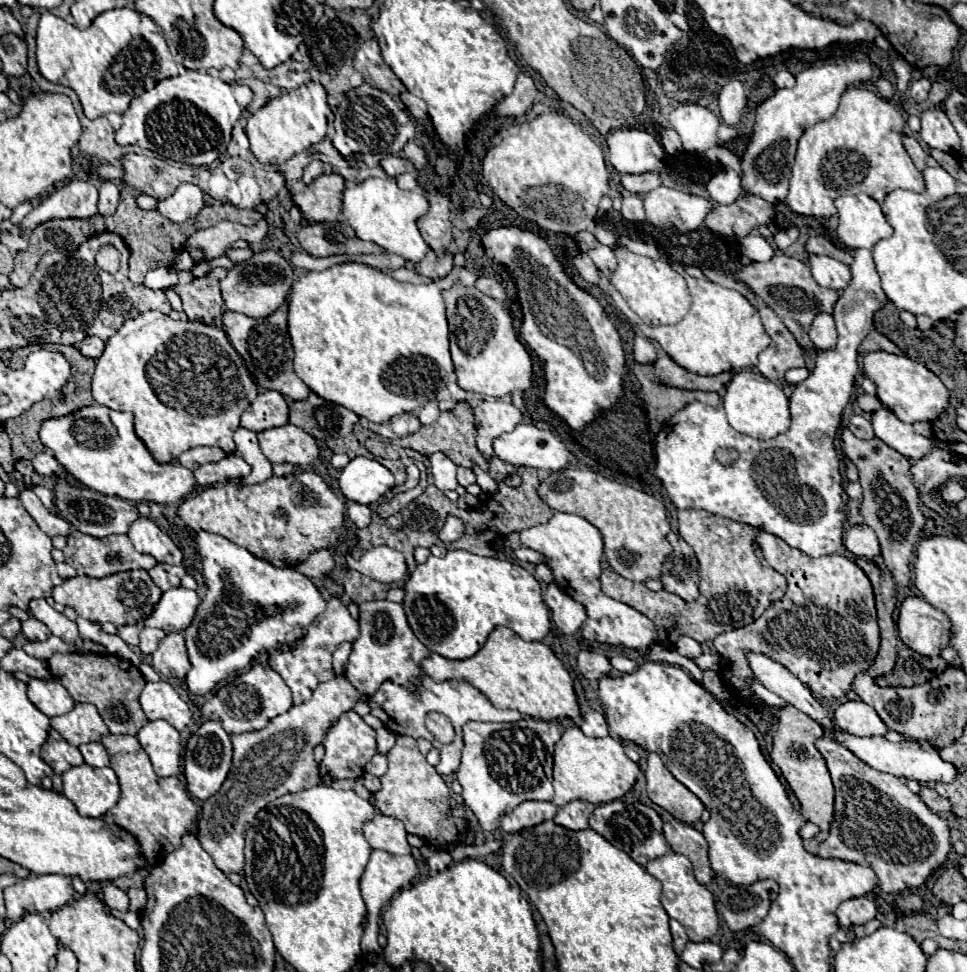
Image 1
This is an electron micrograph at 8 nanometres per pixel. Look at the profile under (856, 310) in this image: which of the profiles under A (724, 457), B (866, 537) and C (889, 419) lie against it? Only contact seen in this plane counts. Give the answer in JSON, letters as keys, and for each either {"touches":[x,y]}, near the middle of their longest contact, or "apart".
{"A":{"touches":[726,448]},"B":{"touches":[842,539]},"C":"apart"}

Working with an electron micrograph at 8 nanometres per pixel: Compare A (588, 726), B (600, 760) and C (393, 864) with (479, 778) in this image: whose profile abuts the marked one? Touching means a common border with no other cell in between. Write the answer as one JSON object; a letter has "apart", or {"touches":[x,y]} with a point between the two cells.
{"A":"apart","B":{"touches":[552,765]},"C":"apart"}

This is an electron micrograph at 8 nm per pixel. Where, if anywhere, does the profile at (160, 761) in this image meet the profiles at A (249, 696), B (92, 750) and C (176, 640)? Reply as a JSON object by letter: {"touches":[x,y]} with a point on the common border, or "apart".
{"A":"apart","B":"apart","C":"apart"}

